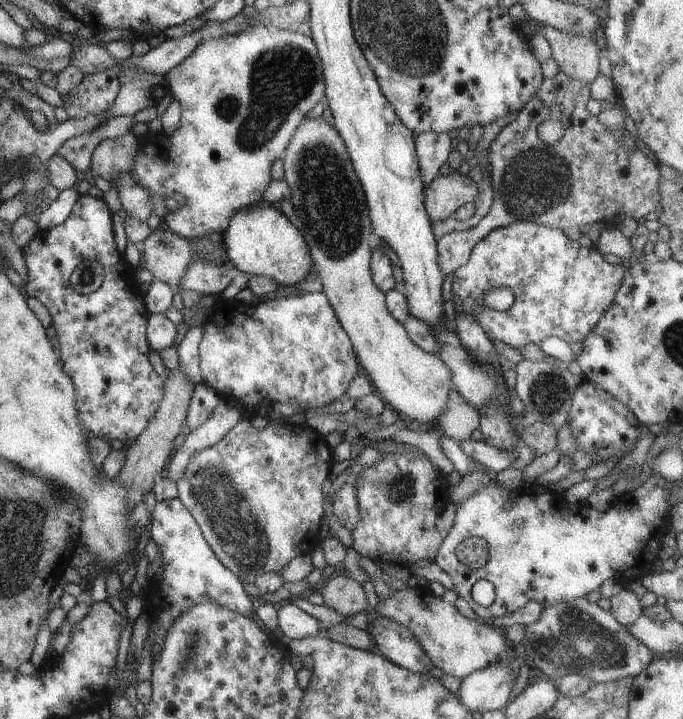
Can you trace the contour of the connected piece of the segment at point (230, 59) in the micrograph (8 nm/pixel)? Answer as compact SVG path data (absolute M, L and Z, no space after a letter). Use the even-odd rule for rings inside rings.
M256 25L237 35L226 35L217 39L200 41L196 50L187 56L180 64L171 68L167 73L167 79L170 86L170 97L176 98L181 104L180 126L171 134L169 138L160 138L156 153L153 156L147 156L138 152L134 159L133 170L130 174L135 181L145 186L153 196L153 213L159 216L163 221L163 226L170 231L183 236L188 240L197 240L200 237L208 236L212 231L222 231L224 222L242 207L256 205L263 202L263 192L270 184L270 169L274 160L282 157L290 139L296 132L300 123L306 118L306 113L312 110L318 102L323 101L325 95L325 78L323 75L323 64L317 49L316 43L312 37L307 37L299 31L287 31L276 28L269 28L264 25ZM174 194L182 194L188 199L188 202L182 206L176 206L172 203Z

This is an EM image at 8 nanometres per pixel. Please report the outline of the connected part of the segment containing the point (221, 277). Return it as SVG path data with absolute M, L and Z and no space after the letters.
M193 260L182 277L181 284L177 292L185 290L195 290L202 296L222 293L232 282L234 270L228 268L226 264L218 265L202 260Z

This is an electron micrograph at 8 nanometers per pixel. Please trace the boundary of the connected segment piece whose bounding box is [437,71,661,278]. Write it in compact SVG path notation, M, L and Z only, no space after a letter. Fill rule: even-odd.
M559 71L556 76L553 78L545 78L542 81L542 84L539 86L539 89L536 91L536 94L522 107L522 110L517 114L517 117L510 121L502 130L497 134L497 137L491 142L489 148L488 156L488 172L490 173L491 183L493 188L493 203L488 211L488 214L482 218L482 220L469 229L464 229L463 231L454 231L445 233L442 238L437 240L437 251L438 251L438 266L442 271L442 274L448 276L452 274L455 270L458 270L461 266L464 266L466 262L469 261L472 249L478 244L490 231L497 229L498 227L507 227L510 223L516 221L532 221L539 225L554 227L555 229L566 230L566 228L574 228L574 226L582 226L584 224L599 223L604 220L616 220L618 216L620 218L640 220L642 216L648 214L652 211L659 211L660 201L661 201L661 192L659 189L660 182L660 171L659 164L653 162L649 157L644 155L639 149L631 150L623 147L622 142L619 142L614 136L614 130L606 127L606 125L601 124L598 121L596 115L592 115L588 109L586 109L586 104L591 98L591 88L589 83L585 83L580 79L570 78L567 74L564 74L562 71ZM547 120L554 120L561 122L561 125L565 128L564 134L561 136L559 141L556 141L554 144L549 145L541 140L539 137L537 128L540 126L540 123L543 123Z

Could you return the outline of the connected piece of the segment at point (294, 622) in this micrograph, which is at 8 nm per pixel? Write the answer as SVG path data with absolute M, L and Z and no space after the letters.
M293 603L277 610L278 629L292 640L316 637L323 633L322 621L312 617Z

